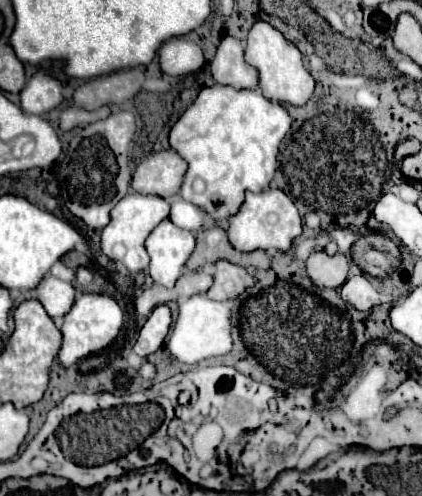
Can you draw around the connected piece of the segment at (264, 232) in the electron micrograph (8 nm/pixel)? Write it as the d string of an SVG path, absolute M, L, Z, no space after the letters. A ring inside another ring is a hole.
M267 189L261 193L247 193L241 213L229 219L229 241L237 251L257 251L257 249L279 249L287 253L293 245L293 239L303 231L301 215L295 203L283 193L283 189Z

